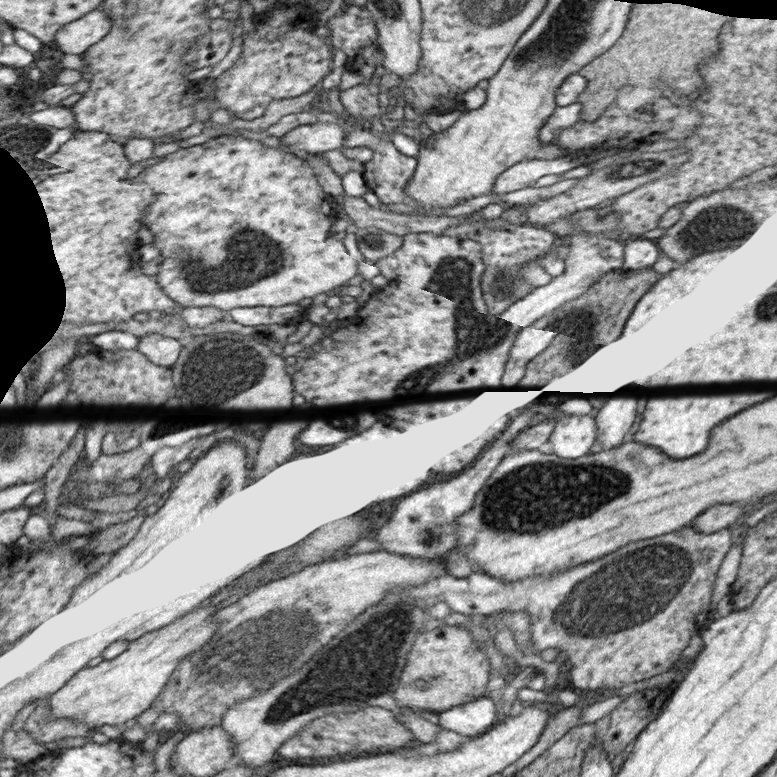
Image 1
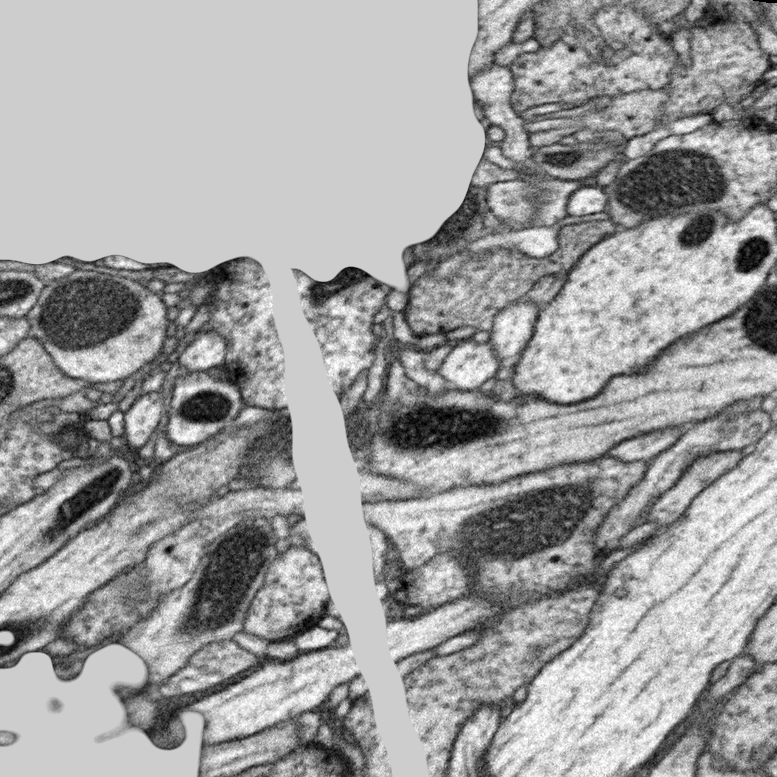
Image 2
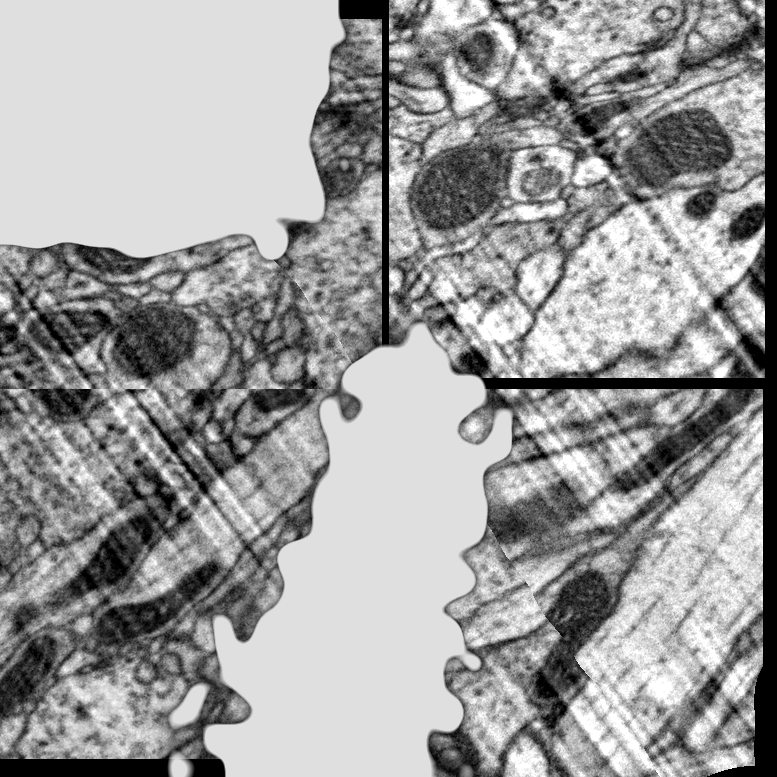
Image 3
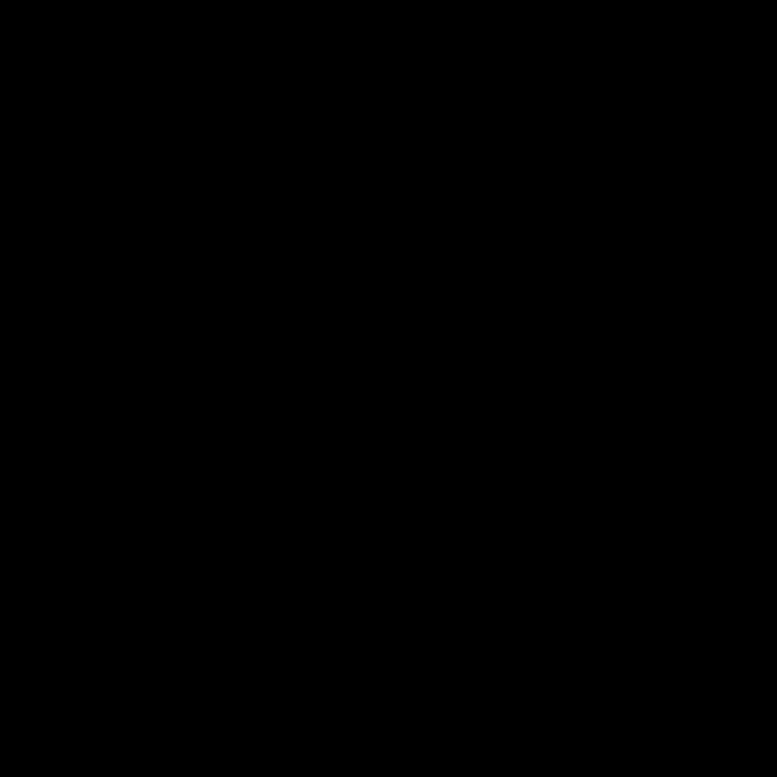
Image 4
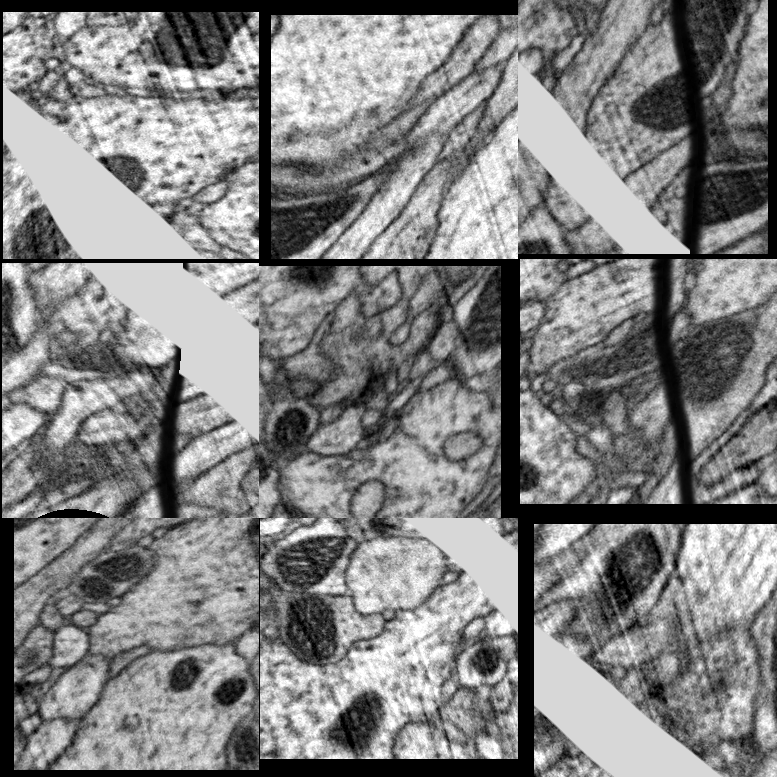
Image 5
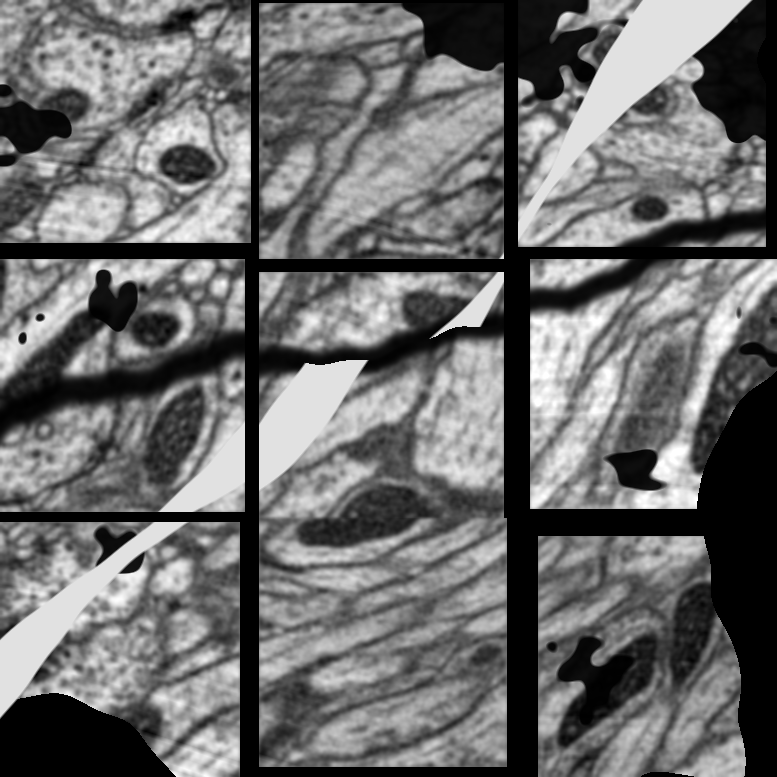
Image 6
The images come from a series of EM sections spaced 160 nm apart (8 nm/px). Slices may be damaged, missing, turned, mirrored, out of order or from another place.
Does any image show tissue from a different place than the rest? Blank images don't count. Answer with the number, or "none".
none

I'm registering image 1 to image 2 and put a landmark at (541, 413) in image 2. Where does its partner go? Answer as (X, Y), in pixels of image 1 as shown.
(655, 469)

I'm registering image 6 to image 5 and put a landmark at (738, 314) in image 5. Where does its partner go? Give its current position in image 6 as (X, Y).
(475, 79)

